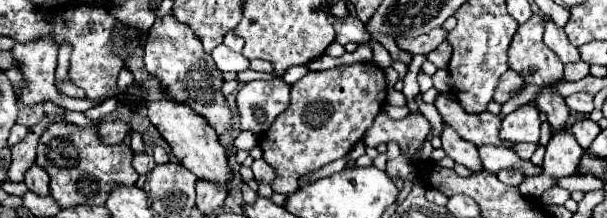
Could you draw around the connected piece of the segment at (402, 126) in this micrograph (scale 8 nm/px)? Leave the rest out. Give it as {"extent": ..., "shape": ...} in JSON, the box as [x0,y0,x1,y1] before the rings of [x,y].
{"extent":[363,111,429,159],"shape":[[[381,111],[373,125],[367,129],[363,143],[367,147],[377,147],[377,143],[397,141],[401,145],[401,153],[407,159],[413,159],[421,147],[421,139],[429,135],[429,123],[421,113],[407,115],[401,121],[391,119],[385,111]]]}

